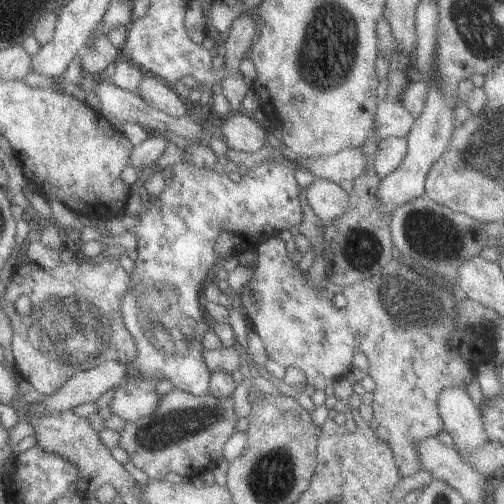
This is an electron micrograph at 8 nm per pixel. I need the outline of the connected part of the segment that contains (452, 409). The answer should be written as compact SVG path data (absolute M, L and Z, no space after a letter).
M445 389L439 395L437 406L443 430L450 434L456 451L482 447L488 442L480 408L474 405L466 390Z

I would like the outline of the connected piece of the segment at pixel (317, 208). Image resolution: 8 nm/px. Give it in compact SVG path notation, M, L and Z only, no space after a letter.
M314 178L305 190L308 205L323 224L330 224L346 210L349 194L327 179Z

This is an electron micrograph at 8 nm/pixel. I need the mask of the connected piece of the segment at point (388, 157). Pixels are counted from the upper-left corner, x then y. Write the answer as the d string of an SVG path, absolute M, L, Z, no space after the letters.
M404 137L380 139L373 157L373 170L380 179L385 178L398 168L406 154L407 141Z

